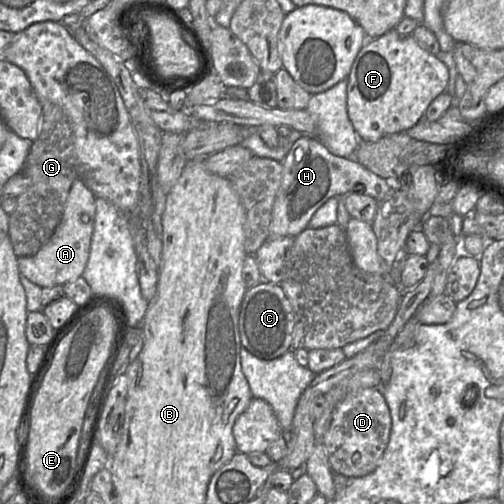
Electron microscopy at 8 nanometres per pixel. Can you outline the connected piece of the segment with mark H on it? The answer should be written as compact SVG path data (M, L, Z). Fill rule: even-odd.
M302 136L295 141L290 151L282 162L283 171L281 184L276 195L273 208L272 219L269 227L269 237L291 236L297 237L303 230L308 228L308 223L314 213L331 197L345 197L355 191L355 185L360 183L364 186L363 194L375 198L377 201L390 197L396 190L393 182L385 180L374 174L363 165L358 163L353 157L342 158L332 154L315 137Z

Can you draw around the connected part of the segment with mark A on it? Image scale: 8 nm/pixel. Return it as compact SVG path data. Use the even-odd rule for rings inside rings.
M77 177L69 190L60 222L50 239L35 254L17 258L22 275L42 288L64 285L82 276L90 253L95 198L93 192Z

